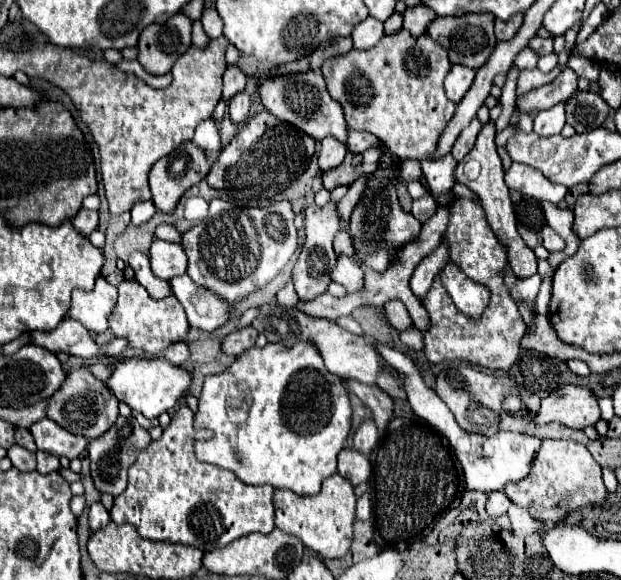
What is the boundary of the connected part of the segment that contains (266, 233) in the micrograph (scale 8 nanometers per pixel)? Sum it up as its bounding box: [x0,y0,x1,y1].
[181,199,297,303]

